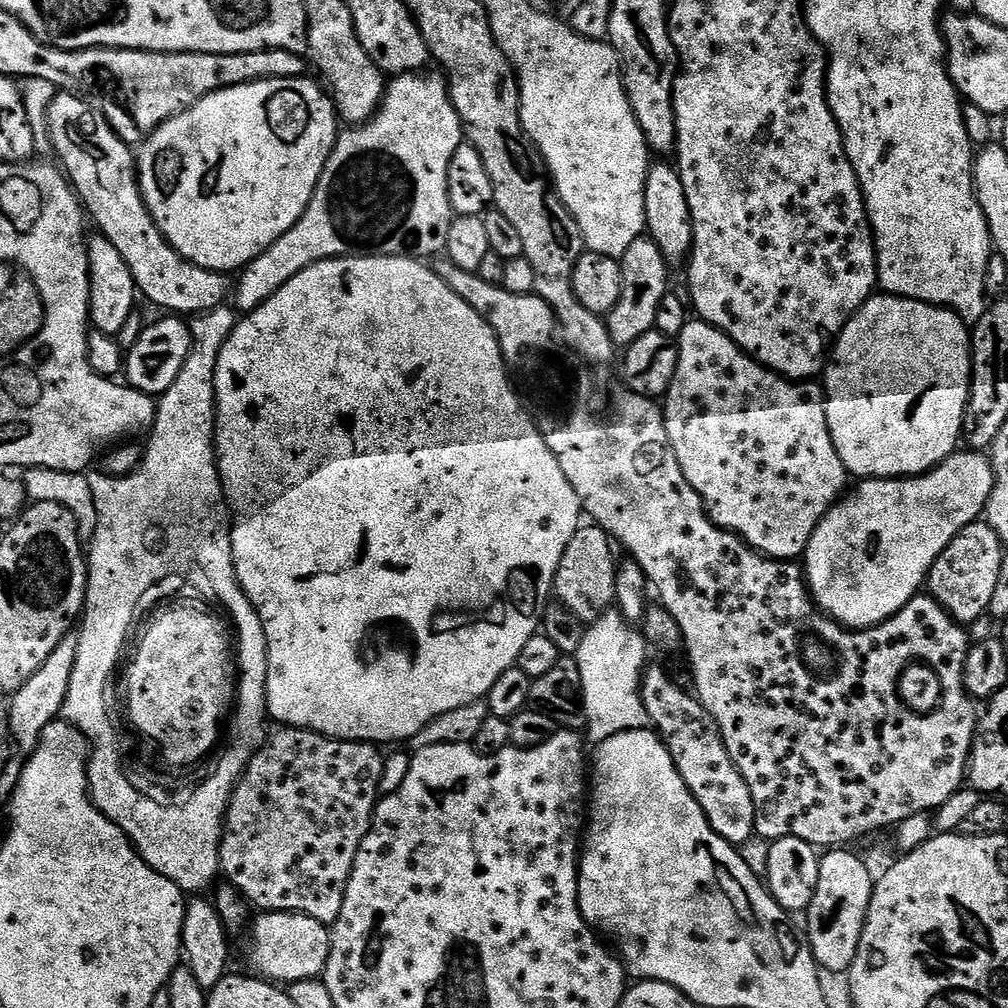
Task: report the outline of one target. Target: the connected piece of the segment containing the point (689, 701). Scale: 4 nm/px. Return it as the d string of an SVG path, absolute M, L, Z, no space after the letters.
M645 667L644 675L640 678L640 697L646 706L649 725L668 747L668 753L678 770L678 774L682 774L682 782L686 782L690 794L694 794L698 806L702 806L712 829L733 846L744 844L756 831L754 798L750 798L750 786L746 786L746 778L742 778L738 766L734 766L734 762L724 745L720 728L714 722L712 715L700 705L699 700L689 689L687 692L686 689L679 688L668 677L666 669L652 667Z

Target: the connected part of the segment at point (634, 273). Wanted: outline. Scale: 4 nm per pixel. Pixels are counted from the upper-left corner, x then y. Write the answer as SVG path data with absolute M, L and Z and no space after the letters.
M647 235L639 236L630 242L630 250L619 257L622 270L622 294L614 306L614 310L607 313L606 323L612 343L617 346L627 346L642 338L642 334L653 331L658 318L658 302L669 295L668 271L670 265L664 259L662 250Z

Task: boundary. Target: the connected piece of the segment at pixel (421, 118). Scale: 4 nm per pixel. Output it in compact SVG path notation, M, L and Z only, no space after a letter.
M405 74L395 77L387 85L384 98L380 102L380 109L377 110L376 115L367 124L349 127L344 130L348 132L341 131L337 135L334 150L322 170L318 186L310 198L310 206L306 206L302 218L286 234L282 234L282 238L278 238L278 242L274 242L274 246L267 248L257 260L250 262L239 273L238 279L240 281L237 284L235 281L234 284L234 300L236 296L234 308L237 313L253 312L255 308L262 306L262 302L266 302L266 298L270 298L278 290L282 290L282 286L286 286L286 282L290 282L290 278L294 278L294 274L306 270L311 264L317 264L320 260L335 260L346 256L411 256L413 258L432 256L431 258L436 258L445 251L446 238L450 234L450 226L454 219L450 198L448 197L448 167L450 166L450 158L454 158L454 150L458 150L458 146L465 143L466 137L464 126L460 123L460 116L452 104L452 94L447 79L440 74L437 74L437 76L424 75L428 74Z

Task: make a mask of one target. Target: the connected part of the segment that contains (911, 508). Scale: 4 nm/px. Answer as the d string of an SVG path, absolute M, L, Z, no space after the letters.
M957 450L938 467L923 472L921 476L864 478L857 484L860 485L837 500L821 518L802 557L808 588L821 608L819 611L848 630L883 624L918 595L925 587L928 571L934 566L938 554L946 550L958 530L985 515L988 499L994 490L994 474L992 461L985 453Z

